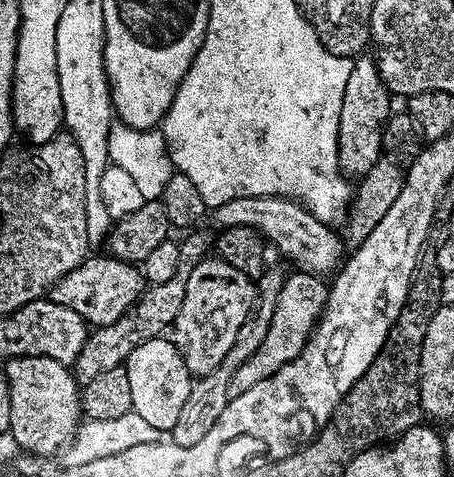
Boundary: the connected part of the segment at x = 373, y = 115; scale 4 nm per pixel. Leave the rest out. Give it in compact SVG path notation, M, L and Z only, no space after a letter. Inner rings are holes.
M364 54L353 63L346 94L342 94L342 114L338 114L338 162L349 178L363 178L382 158L382 134L394 111L394 97L388 91L371 55ZM356 176L356 177L355 177Z

